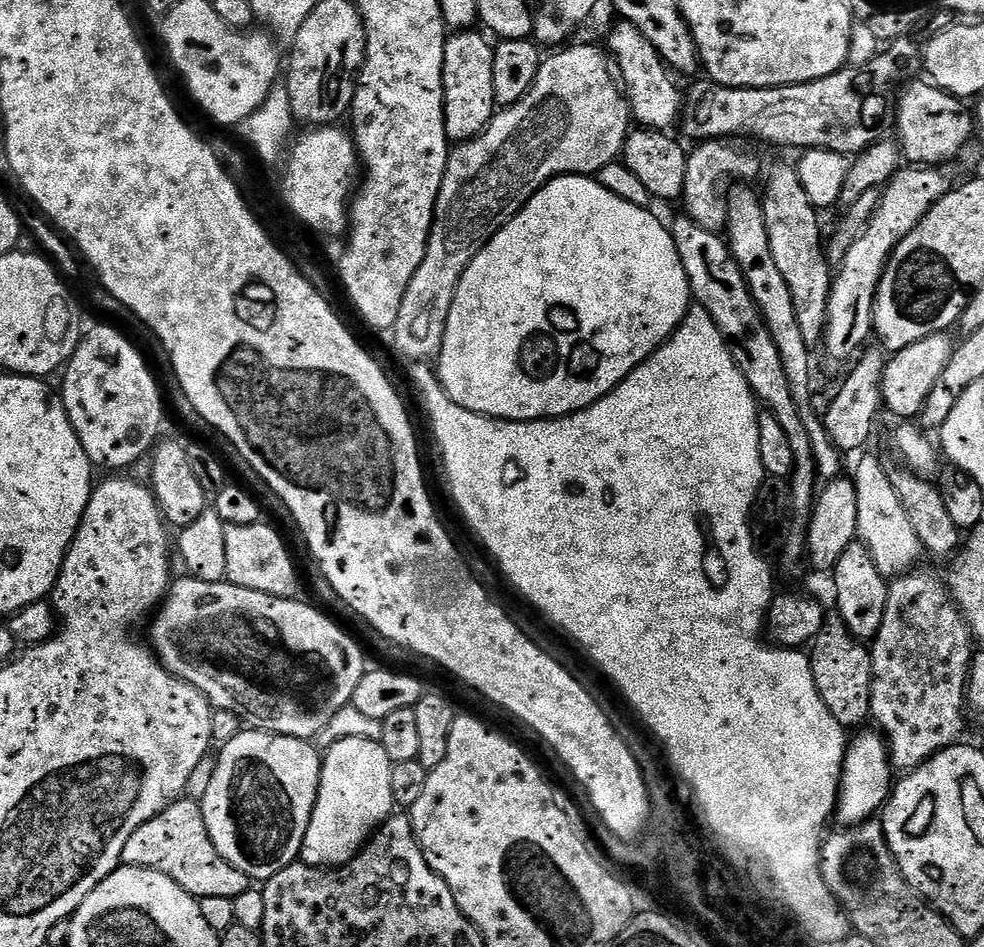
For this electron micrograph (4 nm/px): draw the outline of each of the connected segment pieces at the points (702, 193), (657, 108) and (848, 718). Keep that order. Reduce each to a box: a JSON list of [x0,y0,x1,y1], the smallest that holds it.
[[682,142,760,234],[606,22,682,130],[810,618,872,730]]

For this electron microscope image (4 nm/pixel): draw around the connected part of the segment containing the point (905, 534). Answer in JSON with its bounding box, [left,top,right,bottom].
[856,455,922,578]

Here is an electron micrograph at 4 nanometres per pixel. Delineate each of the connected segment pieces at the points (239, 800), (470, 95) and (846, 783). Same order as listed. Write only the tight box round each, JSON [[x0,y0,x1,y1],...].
[[199,730,322,882],[444,31,498,142],[834,731,894,826]]

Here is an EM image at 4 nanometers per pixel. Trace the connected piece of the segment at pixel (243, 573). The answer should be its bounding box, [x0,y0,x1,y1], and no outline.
[225,522,300,598]

